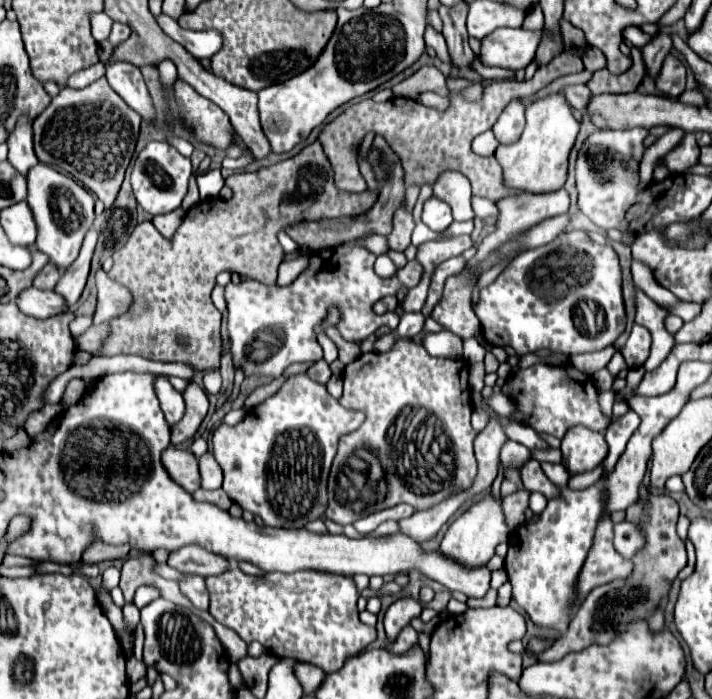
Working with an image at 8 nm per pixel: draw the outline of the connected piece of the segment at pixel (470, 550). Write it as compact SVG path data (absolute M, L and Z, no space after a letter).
M487 494L479 504L471 506L465 514L461 514L447 530L443 542L441 542L441 548L439 552L465 566L465 568L481 568L485 566L493 554L495 554L495 546L501 544L501 542L507 542L509 540L509 528L505 524L505 518L503 518L503 510L501 510L501 502L499 500L493 500L491 494Z

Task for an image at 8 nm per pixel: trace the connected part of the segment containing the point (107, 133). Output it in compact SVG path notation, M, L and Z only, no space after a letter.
M99 78L83 90L61 88L33 122L35 154L43 164L81 182L87 190L97 194L105 208L111 208L133 156L131 138L137 138L137 134L129 134L129 128L133 128L129 122L129 106L111 90L105 78Z

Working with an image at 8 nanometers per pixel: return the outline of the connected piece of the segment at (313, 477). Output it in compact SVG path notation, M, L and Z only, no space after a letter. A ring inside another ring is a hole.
M297 374L297 376L289 376L287 382L281 386L281 390L267 398L263 404L259 404L257 408L249 410L245 420L239 422L237 426L227 426L225 422L215 430L213 434L213 456L217 460L217 464L221 466L223 470L223 490L229 494L229 498L239 504L243 510L249 510L251 514L259 516L263 520L265 526L271 526L271 528L305 528L311 520L319 520L325 510L327 510L327 480L329 480L329 472L331 472L331 464L333 464L333 458L337 454L337 444L339 444L339 438L343 434L351 434L353 430L357 430L361 424L365 422L365 414L363 412L357 412L357 410L347 410L339 404L339 400L335 400L327 388L323 384L317 384L313 380L309 380L305 374Z

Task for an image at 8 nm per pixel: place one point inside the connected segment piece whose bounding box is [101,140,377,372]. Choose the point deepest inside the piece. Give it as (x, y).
(171, 279)

